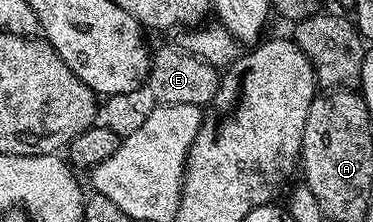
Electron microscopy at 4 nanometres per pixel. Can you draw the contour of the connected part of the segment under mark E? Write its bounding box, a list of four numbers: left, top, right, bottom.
[147,23,239,107]

